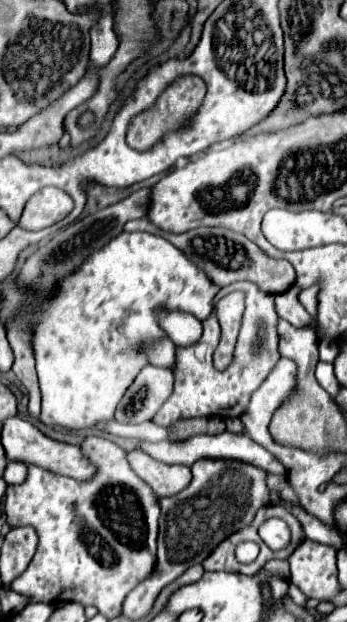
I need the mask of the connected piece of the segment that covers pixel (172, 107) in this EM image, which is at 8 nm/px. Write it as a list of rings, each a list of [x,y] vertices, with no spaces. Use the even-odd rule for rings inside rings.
[[[180,76],[172,84],[168,84],[168,88],[158,96],[156,104],[152,104],[152,108],[146,108],[144,112],[136,114],[128,126],[128,134],[126,134],[126,142],[136,148],[136,150],[146,150],[148,146],[152,146],[164,130],[172,130],[178,122],[178,118],[184,118],[188,114],[192,114],[202,98],[206,94],[206,84],[198,78],[198,76]]]

